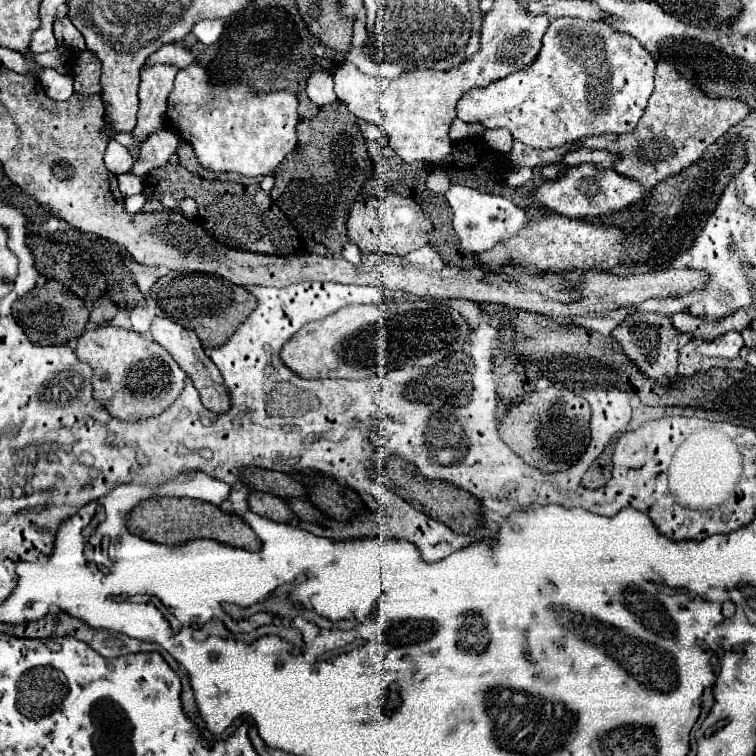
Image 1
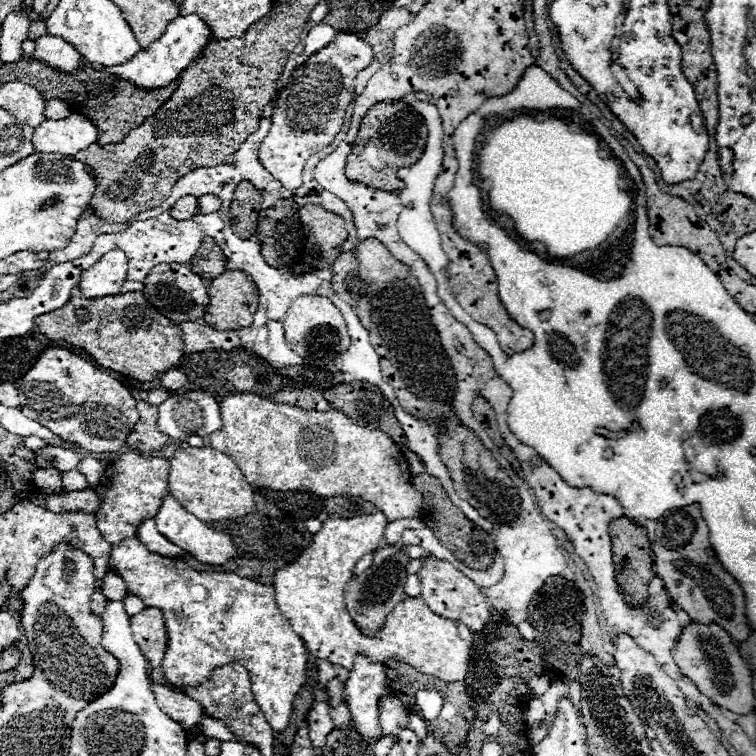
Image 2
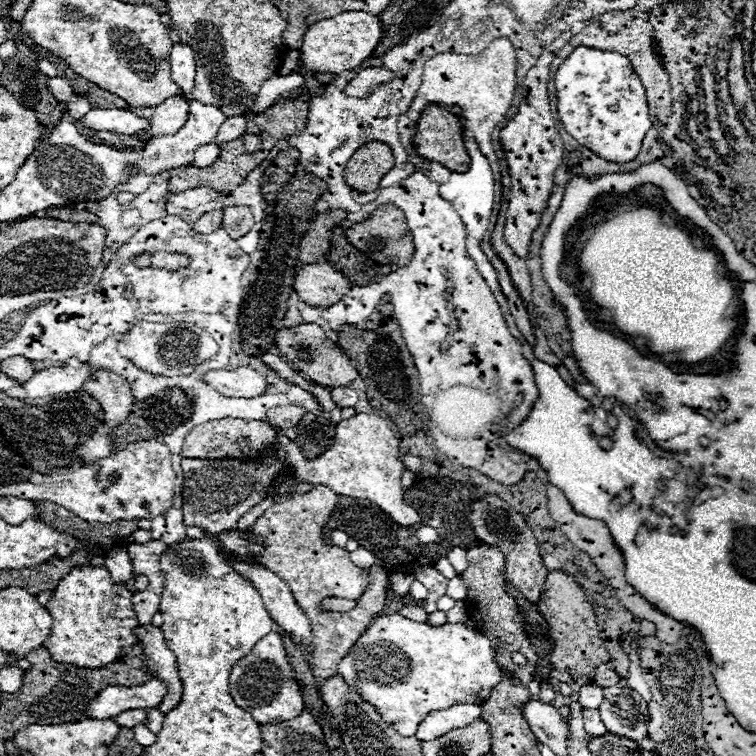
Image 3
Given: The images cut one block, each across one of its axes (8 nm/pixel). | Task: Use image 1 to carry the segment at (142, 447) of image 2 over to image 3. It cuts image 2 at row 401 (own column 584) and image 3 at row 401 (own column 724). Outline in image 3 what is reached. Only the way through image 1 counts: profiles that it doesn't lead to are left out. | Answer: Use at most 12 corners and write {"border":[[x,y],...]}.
{"border":[[98,370],[84,382],[114,428],[130,414],[134,402],[124,378]]}

